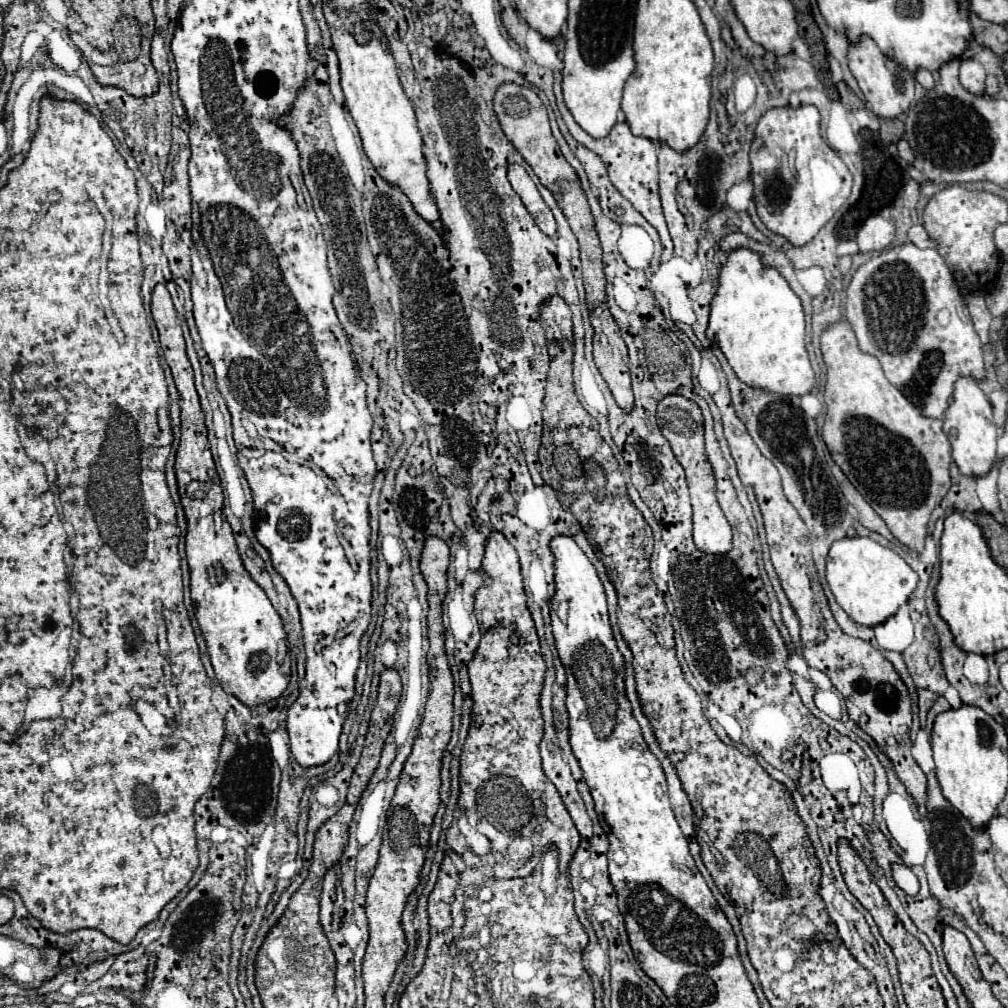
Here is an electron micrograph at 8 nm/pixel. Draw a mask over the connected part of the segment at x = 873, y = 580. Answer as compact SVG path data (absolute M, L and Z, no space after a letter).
M846 536L836 540L830 548L826 558L826 580L836 602L854 622L876 626L894 616L898 608L906 604L918 584L918 574L892 548L886 548L872 538Z

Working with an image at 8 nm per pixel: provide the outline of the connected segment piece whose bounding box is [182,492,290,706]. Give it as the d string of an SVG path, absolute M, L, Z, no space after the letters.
M214 492L202 500L184 494L182 504L188 520L186 560L190 566L190 590L198 606L196 620L204 634L216 680L246 706L276 700L290 682L290 658L278 660L280 642L286 640L286 632L266 592L246 572L230 524L218 530L212 520L214 512L222 506L222 494Z

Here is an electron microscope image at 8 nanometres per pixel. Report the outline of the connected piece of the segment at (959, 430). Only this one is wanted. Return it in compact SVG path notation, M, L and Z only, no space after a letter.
M958 378L954 384L952 404L944 414L944 432L952 444L952 458L958 464L962 474L968 476L984 476L996 458L996 422L992 416L992 406L988 396L980 390L980 386L972 378Z

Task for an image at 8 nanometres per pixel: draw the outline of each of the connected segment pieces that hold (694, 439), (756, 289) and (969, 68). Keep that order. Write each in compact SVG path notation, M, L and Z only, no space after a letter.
M672 394L658 402L656 420L662 434L670 442L674 456L686 470L686 480L694 508L694 544L706 554L726 554L732 548L732 530L716 500L716 480L704 450L704 418L700 406L684 396Z
M736 248L718 270L716 296L710 302L706 336L718 344L748 386L804 396L814 388L814 370L804 346L804 310L784 276L762 262L762 256L748 248Z
M974 58L962 60L962 64L960 64L960 82L968 92L982 96L984 94L984 80L986 80L986 72L984 72L980 62L976 62Z

